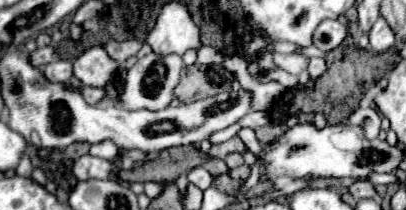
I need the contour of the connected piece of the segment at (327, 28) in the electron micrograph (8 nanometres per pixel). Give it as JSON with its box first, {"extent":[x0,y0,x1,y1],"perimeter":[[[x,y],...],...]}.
{"extent":[313,20,347,52],"perimeter":[[[323,20],[313,36],[313,44],[323,50],[331,52],[335,50],[343,40],[347,38],[347,28],[339,20]]]}

